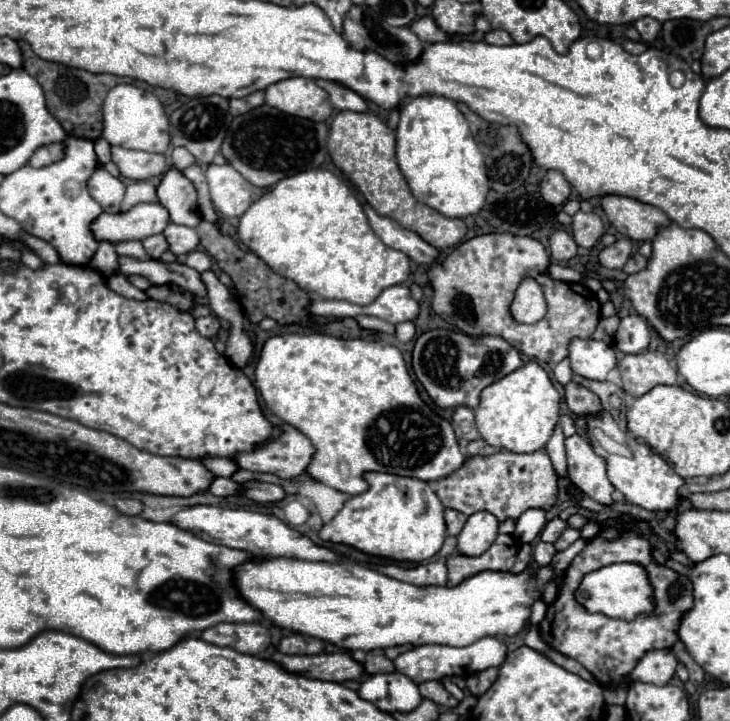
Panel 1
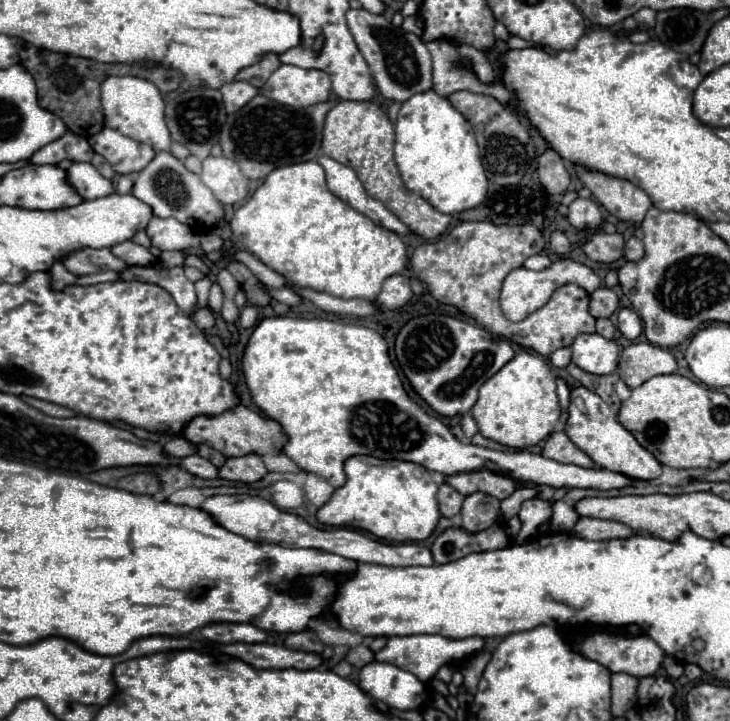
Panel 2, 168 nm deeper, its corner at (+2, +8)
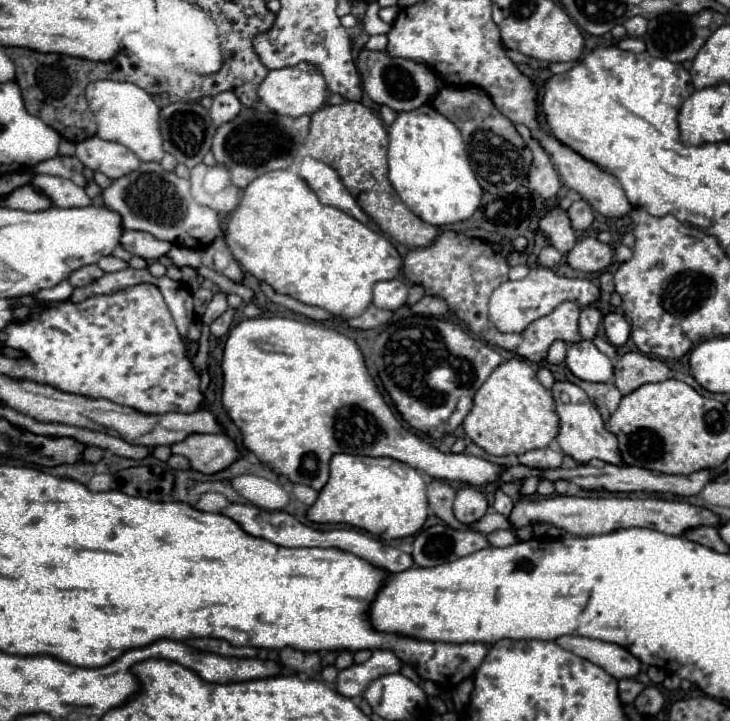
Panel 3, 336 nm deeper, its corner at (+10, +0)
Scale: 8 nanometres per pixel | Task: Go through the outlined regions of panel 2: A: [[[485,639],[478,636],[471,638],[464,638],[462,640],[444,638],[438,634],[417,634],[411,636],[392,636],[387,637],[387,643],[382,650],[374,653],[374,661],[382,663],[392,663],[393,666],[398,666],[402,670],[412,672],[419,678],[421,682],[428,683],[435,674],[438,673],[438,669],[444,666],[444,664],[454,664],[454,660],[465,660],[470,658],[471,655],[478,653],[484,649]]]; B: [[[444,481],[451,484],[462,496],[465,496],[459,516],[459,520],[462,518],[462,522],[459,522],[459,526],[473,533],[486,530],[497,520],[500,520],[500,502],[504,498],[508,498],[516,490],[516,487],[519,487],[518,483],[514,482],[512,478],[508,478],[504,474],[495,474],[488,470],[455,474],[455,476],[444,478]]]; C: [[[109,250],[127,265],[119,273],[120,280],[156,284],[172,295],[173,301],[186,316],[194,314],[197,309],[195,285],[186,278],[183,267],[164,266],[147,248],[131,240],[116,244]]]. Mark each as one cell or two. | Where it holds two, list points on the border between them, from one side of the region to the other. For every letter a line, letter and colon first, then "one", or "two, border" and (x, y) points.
A: one
B: two, border (465, 496), (475, 491), (484, 491), (501, 500)
C: two, border (158, 260), (150, 265), (127, 266)

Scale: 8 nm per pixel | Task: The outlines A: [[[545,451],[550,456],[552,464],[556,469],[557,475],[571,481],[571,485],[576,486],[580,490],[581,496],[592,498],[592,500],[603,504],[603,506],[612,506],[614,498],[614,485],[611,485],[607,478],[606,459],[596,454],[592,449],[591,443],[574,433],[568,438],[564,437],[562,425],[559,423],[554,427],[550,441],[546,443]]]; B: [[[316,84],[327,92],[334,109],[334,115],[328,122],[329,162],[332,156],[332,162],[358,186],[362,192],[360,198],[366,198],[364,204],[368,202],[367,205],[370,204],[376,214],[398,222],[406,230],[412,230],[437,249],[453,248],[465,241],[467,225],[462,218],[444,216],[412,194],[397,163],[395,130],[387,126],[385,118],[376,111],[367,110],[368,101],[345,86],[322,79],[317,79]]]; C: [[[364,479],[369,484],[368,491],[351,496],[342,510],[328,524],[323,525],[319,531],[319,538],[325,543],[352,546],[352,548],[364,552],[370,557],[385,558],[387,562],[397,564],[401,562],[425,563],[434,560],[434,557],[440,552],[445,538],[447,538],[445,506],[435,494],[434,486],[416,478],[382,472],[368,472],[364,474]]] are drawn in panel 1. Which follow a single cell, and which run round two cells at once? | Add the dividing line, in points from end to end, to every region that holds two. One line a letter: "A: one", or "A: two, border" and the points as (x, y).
A: two, border (565, 438), (566, 472), (569, 478)
B: two, border (366, 110), (352, 111), (345, 109), (334, 112)
C: one

